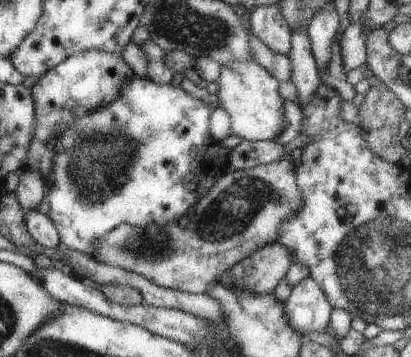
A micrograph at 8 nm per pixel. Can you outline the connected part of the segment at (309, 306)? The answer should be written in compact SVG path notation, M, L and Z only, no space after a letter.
M310 276L293 286L284 306L287 321L304 338L309 332L323 332L333 308L322 286Z

